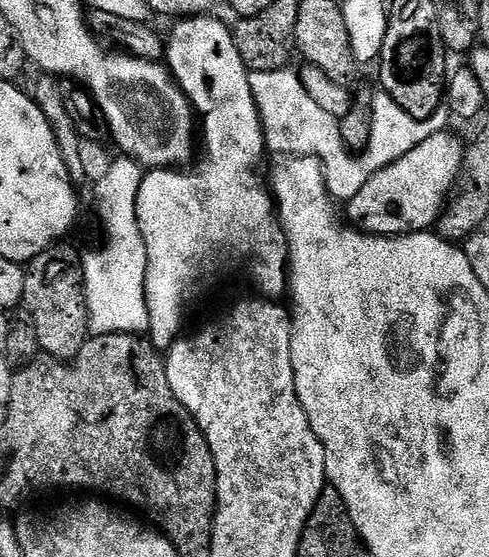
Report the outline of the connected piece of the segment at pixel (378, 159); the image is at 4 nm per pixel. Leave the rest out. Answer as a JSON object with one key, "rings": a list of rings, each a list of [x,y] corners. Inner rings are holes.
{"rings":[[[293,68],[251,73],[250,86],[256,99],[258,117],[262,121],[262,133],[266,136],[267,150],[271,154],[282,153],[278,155],[287,158],[317,157],[326,170],[326,192],[338,203],[350,201],[356,191],[360,191],[360,187],[364,187],[364,183],[376,175],[376,171],[388,167],[388,163],[396,163],[400,155],[408,155],[412,147],[420,147],[424,139],[447,128],[445,112],[439,111],[426,121],[417,121],[408,115],[408,111],[404,111],[404,107],[400,107],[400,103],[396,103],[396,99],[384,91],[378,91],[372,97],[372,139],[368,139],[368,147],[363,153],[355,155],[340,139],[339,120],[328,115],[308,95],[299,74]]]}

